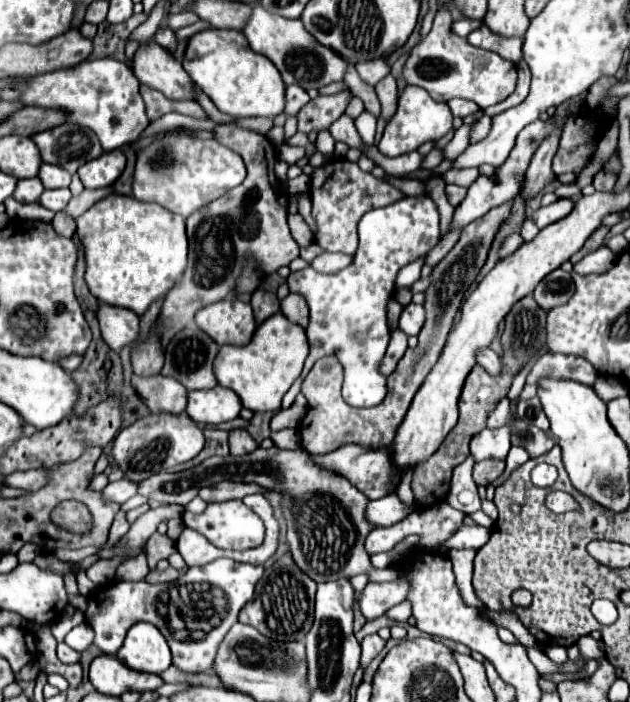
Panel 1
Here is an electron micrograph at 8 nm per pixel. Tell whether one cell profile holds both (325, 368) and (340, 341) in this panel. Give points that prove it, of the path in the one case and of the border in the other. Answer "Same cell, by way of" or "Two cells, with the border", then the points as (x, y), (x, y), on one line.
Two cells, with the border (301, 394), (302, 383), (306, 375), (316, 364), (316, 361), (324, 357), (334, 356), (341, 363), (343, 372), (341, 394), (346, 402)

